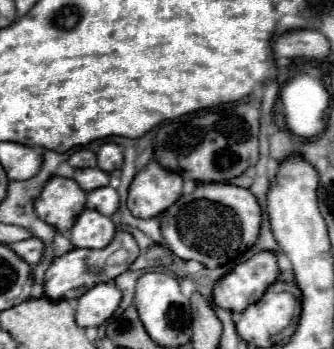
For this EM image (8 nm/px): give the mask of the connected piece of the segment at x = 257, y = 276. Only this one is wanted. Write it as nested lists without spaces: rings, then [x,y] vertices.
[[[258,252],[244,264],[238,264],[232,272],[222,276],[214,290],[212,300],[218,308],[230,312],[242,312],[252,302],[258,302],[266,288],[278,278],[278,254]]]

